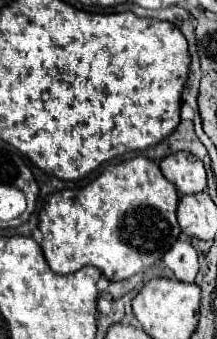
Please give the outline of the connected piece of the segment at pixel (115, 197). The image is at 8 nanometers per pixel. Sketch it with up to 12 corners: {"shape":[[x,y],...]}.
{"shape":[[148,157],[48,195],[54,273],[150,269],[180,237],[178,193]]}

